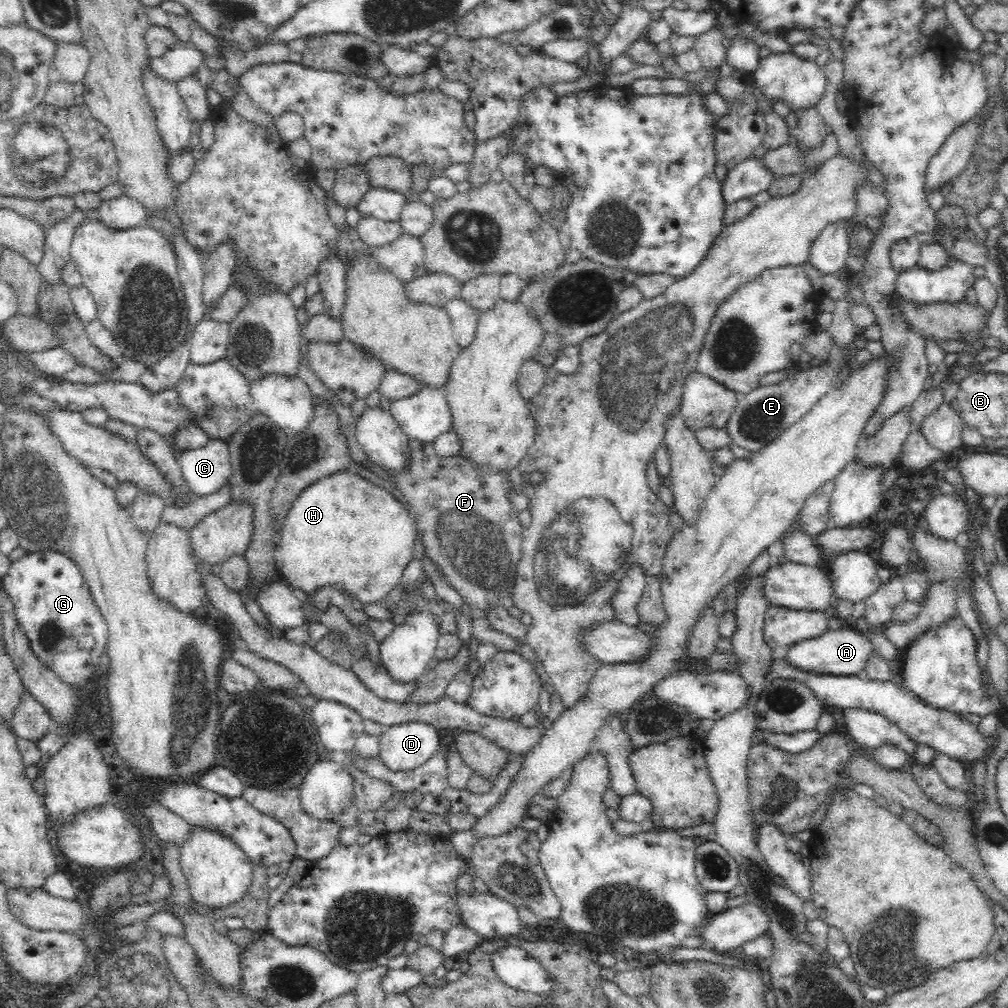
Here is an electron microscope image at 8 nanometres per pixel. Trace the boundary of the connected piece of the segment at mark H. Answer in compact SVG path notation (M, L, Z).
M352 469L338 471L330 476L324 476L324 478L316 480L314 484L310 484L310 486L304 488L304 490L300 492L300 496L297 496L296 500L292 502L292 508L290 512L288 512L288 516L286 516L284 526L282 526L280 532L279 550L274 552L275 558L278 560L278 577L285 581L286 584L304 591L310 598L323 586L338 586L338 588L342 588L342 592L346 594L349 599L352 599L352 601L356 603L382 603L384 598L400 584L402 572L406 570L406 566L408 566L408 563L413 559L416 531L412 514L392 493L364 479L364 477L360 477L360 475Z

